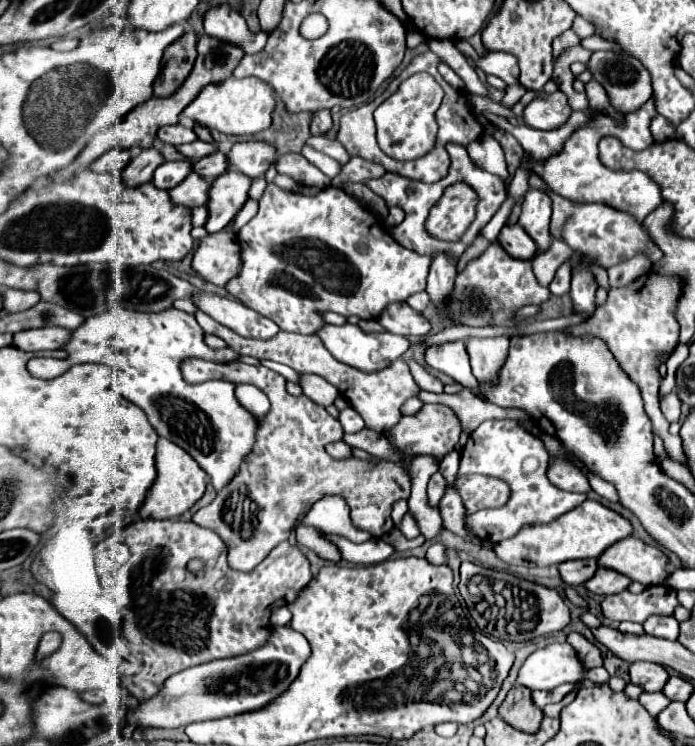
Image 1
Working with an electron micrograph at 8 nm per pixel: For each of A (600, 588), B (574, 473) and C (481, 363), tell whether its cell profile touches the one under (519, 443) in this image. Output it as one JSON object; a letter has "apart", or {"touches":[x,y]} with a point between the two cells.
{"A":"apart","B":{"touches":[557,486]},"C":"apart"}

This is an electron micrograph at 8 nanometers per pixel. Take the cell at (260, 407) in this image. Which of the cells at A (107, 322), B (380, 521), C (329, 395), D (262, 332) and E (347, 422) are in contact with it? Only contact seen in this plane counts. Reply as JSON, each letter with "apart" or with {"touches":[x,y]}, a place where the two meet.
{"A":{"touches":[243,406]},"B":{"touches":[262,391]},"C":"apart","D":"apart","E":"apart"}

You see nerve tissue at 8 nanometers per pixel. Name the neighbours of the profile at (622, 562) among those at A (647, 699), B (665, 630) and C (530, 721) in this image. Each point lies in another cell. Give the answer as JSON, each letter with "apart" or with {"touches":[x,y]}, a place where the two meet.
{"A":"apart","B":"apart","C":"apart"}

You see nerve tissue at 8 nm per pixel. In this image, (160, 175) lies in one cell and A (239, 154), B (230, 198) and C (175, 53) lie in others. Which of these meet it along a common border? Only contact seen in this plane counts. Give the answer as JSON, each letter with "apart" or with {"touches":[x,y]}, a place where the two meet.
{"A":"apart","B":"apart","C":"apart"}

